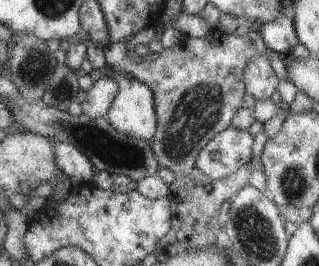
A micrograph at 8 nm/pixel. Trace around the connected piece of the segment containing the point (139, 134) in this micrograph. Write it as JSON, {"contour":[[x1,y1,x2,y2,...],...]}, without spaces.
{"contour":[[109,66,107,69,107,78,115,79,119,83,119,93,116,95,115,103,107,112,107,121,123,135,141,139,141,141,154,141,158,132,158,117,155,105,155,96,150,85,143,83,140,79,135,79,133,75,117,69,117,67]]}

